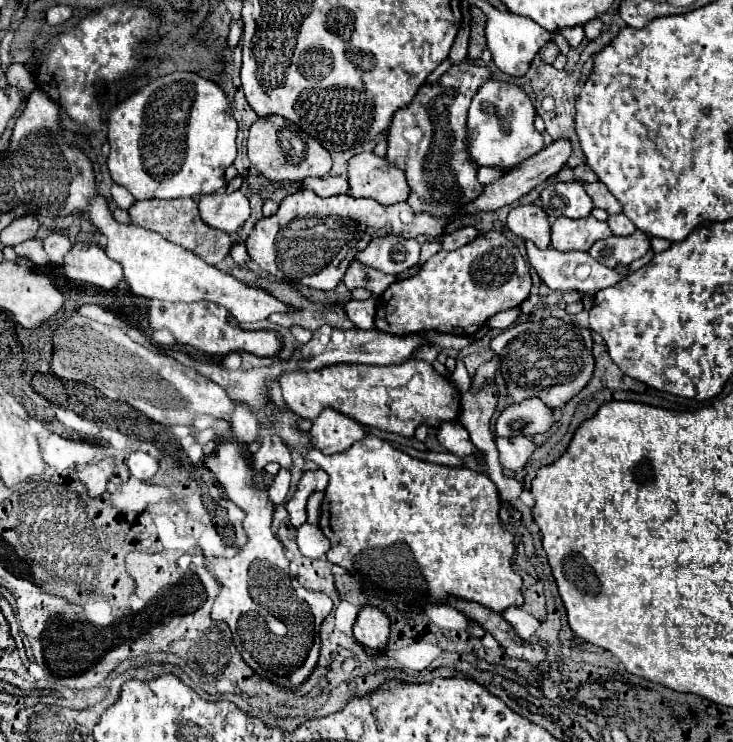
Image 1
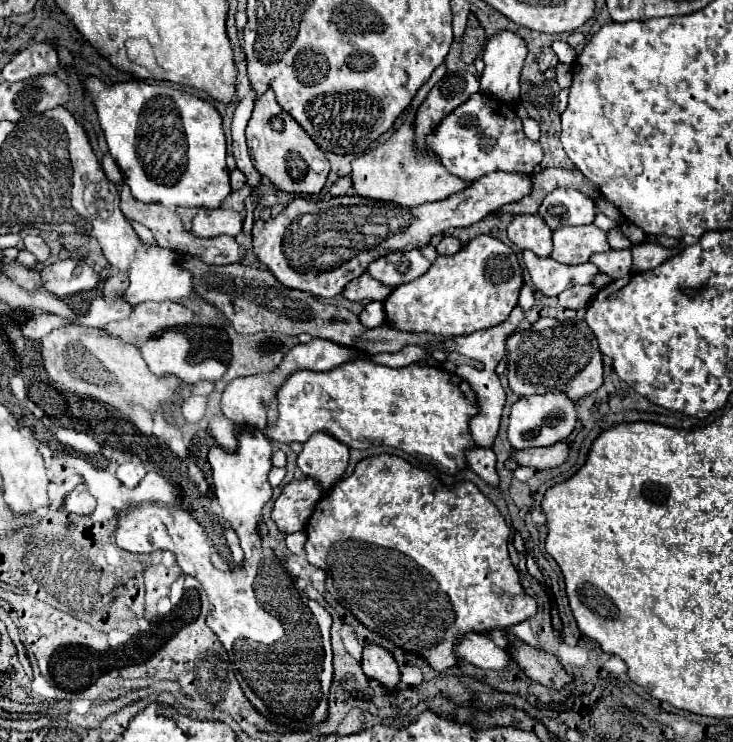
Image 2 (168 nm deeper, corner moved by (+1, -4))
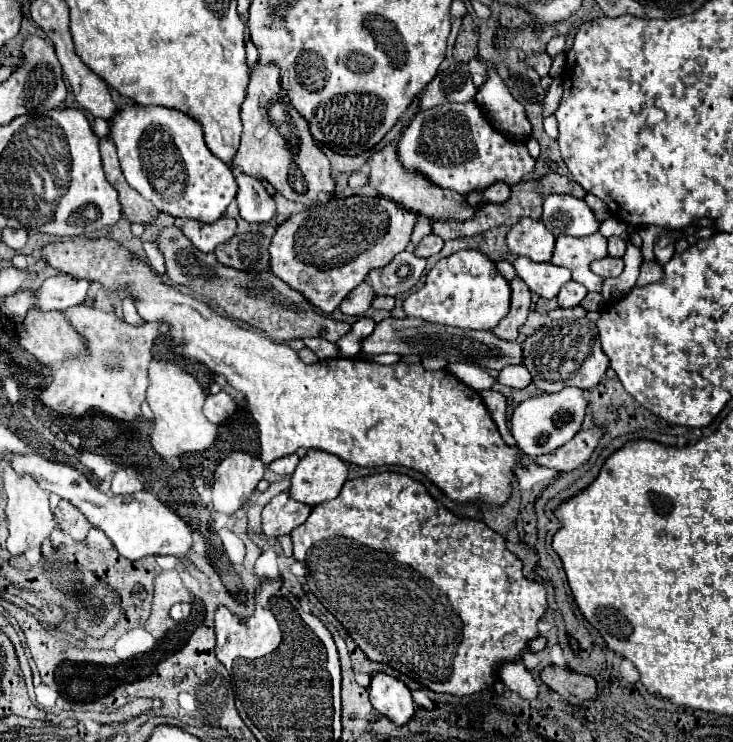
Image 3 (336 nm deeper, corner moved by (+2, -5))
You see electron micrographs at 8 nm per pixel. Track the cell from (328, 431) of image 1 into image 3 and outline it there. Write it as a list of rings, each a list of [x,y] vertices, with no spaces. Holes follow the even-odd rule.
[[[308,450],[292,474],[290,496],[308,506],[332,500],[340,494],[348,478],[348,466],[336,454]]]

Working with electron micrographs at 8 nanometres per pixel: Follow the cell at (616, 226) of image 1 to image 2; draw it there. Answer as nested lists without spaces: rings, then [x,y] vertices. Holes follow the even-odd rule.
[[[611,229],[611,231],[607,233],[607,239],[609,239],[611,249],[631,249],[631,243],[629,243],[629,239],[621,233],[621,229]]]

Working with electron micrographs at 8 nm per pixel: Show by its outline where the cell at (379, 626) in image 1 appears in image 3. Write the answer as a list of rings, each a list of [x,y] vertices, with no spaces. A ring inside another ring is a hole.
[[[374,672],[372,680],[370,680],[370,702],[372,706],[388,716],[392,722],[396,722],[398,726],[406,724],[412,714],[414,714],[414,702],[410,696],[408,686],[386,674],[386,672]]]

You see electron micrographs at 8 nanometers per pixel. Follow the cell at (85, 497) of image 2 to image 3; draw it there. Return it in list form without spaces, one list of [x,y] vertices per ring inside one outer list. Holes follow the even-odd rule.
[[[62,500],[62,502],[58,504],[54,516],[56,516],[56,520],[60,522],[60,526],[62,526],[74,540],[78,540],[78,542],[84,540],[86,534],[88,534],[88,530],[92,528],[92,526],[88,524],[88,520],[84,520],[84,514],[82,514],[78,508],[74,508],[74,504],[68,504],[68,500]]]

